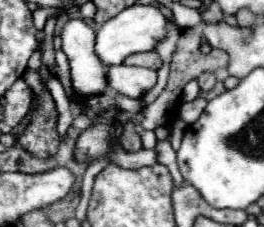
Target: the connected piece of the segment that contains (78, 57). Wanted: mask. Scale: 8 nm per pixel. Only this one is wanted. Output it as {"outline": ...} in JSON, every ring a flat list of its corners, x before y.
{"outline":[[82,18,68,20,60,32,62,52,68,56,72,72,70,94,74,94,76,100,102,94,108,86,108,66,104,66,94,54,94,36,92,26,88,26]]}

